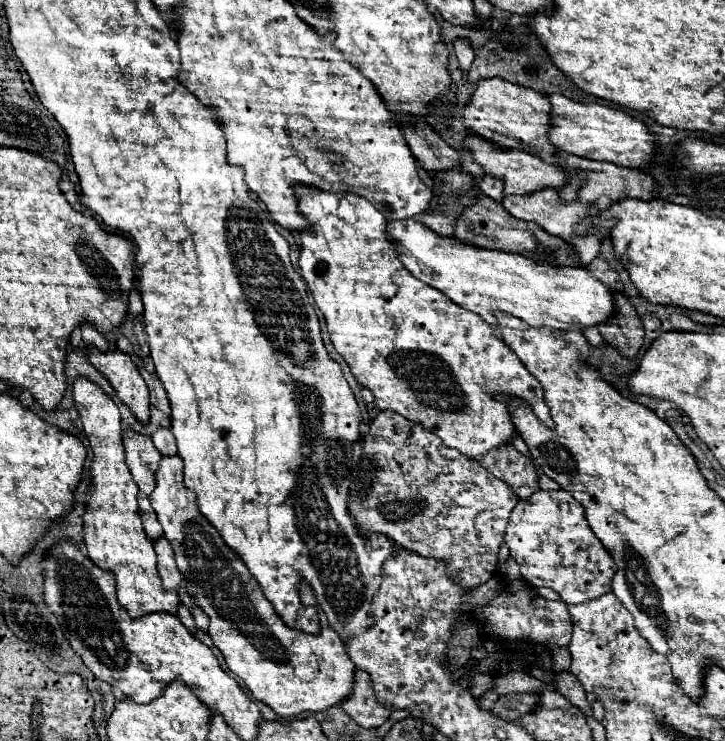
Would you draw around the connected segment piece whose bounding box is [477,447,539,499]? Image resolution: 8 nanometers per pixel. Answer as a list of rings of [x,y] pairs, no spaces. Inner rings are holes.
[[[499,447],[497,451],[485,455],[485,459],[477,459],[477,461],[497,479],[509,483],[509,487],[513,487],[519,499],[527,499],[535,491],[539,491],[537,471],[533,463],[513,447]]]

